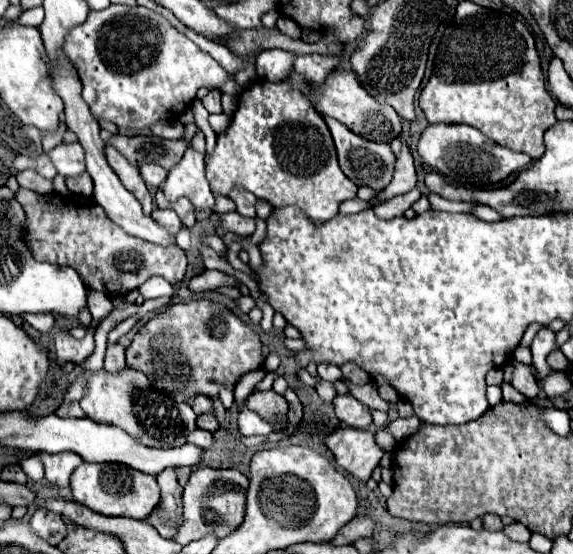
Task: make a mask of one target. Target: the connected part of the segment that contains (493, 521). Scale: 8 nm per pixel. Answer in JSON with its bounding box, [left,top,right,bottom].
[483,514,513,530]

